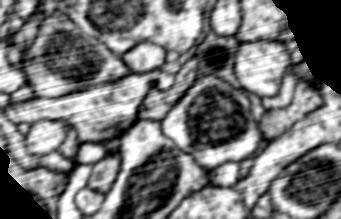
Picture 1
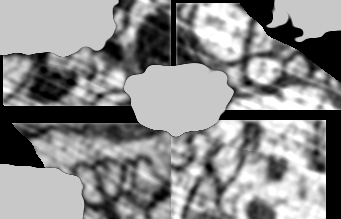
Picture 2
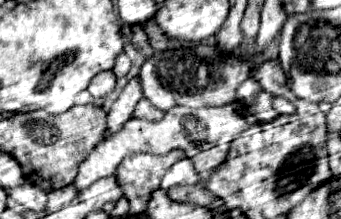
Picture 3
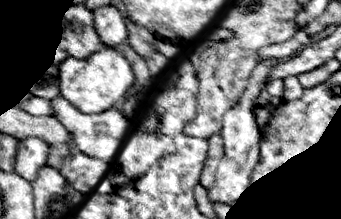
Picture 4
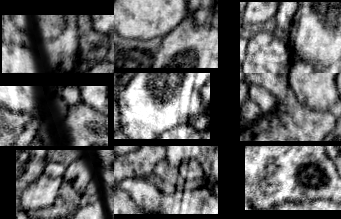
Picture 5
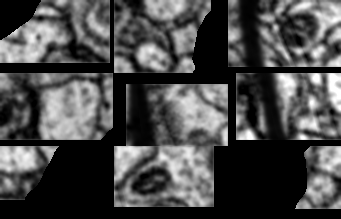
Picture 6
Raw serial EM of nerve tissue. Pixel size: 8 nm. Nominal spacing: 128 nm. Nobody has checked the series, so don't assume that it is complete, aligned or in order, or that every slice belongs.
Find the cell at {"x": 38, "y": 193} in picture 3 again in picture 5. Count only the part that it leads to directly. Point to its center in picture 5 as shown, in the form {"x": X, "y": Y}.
{"x": 42, "y": 193}

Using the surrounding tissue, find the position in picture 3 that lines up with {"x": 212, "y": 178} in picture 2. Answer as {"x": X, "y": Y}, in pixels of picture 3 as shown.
{"x": 100, "y": 104}

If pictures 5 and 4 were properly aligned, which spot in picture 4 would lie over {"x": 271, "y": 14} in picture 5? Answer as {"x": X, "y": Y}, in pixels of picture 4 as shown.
{"x": 39, "y": 154}

